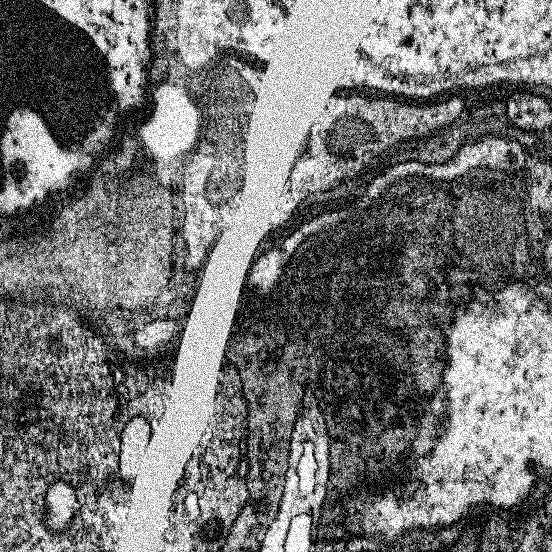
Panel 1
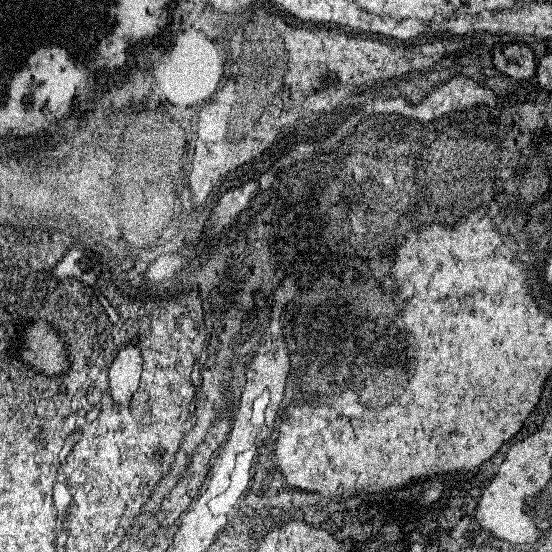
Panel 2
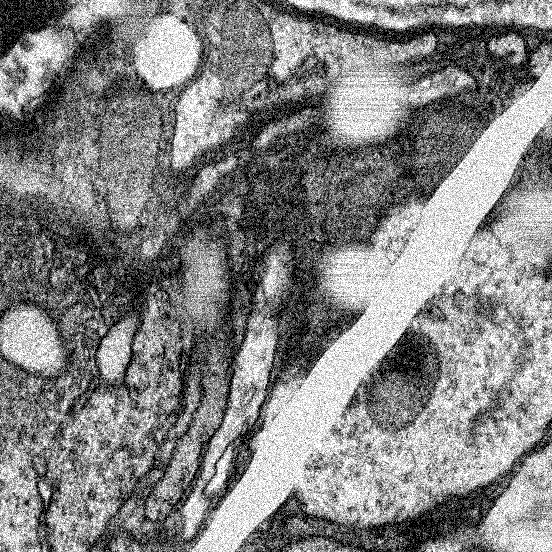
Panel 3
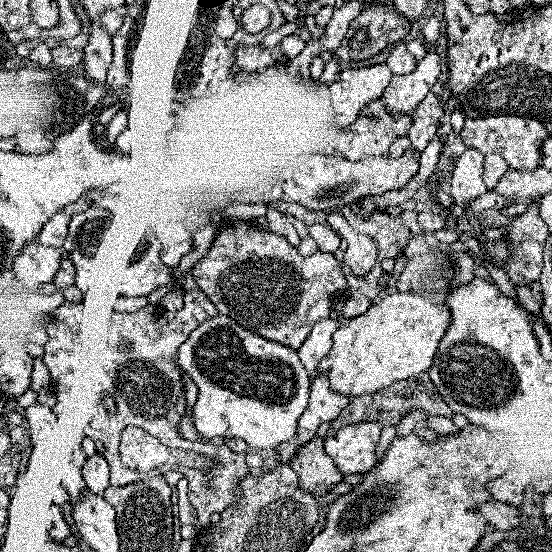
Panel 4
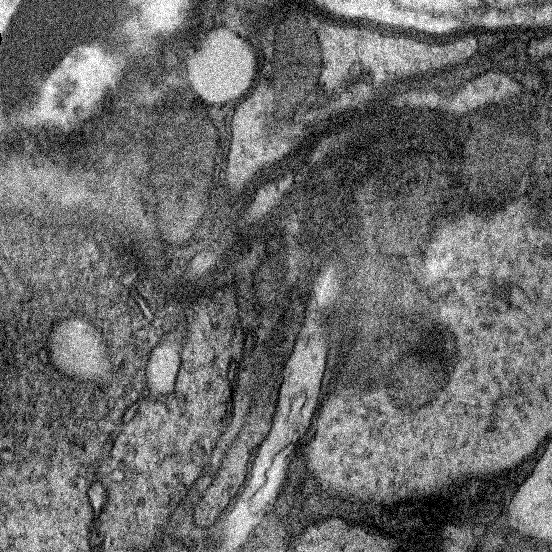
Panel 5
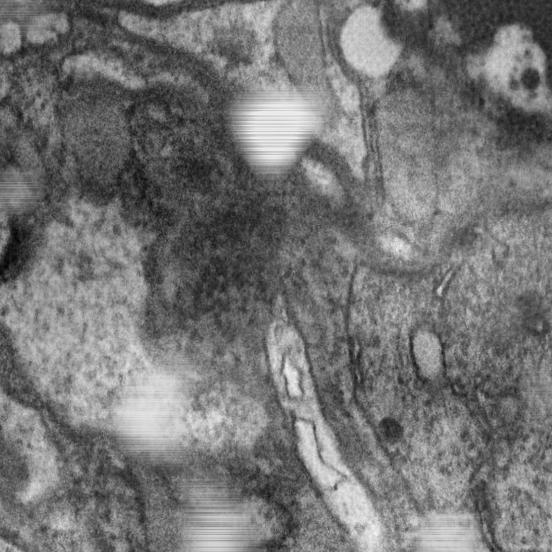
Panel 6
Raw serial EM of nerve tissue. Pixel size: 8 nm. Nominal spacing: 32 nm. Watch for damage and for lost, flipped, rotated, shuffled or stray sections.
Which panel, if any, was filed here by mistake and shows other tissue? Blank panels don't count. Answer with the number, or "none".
4

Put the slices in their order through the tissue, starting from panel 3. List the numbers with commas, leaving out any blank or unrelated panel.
3, 5, 2, 6, 1

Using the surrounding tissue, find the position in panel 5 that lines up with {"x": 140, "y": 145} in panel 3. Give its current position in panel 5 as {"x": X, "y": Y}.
{"x": 194, "y": 158}

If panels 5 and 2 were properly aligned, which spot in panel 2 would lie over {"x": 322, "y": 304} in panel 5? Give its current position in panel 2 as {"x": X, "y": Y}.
{"x": 286, "y": 306}

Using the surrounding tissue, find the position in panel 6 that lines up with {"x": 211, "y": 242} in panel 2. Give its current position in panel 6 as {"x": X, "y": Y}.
{"x": 344, "y": 214}

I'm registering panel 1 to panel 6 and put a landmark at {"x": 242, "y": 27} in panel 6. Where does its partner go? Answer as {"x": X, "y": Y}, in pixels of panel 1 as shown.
{"x": 343, "y": 120}

